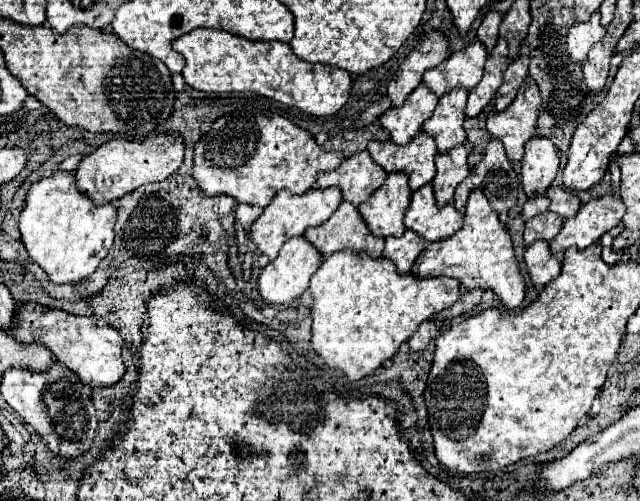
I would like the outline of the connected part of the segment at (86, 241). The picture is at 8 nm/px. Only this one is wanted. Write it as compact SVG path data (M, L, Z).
M56 171L32 183L26 193L26 205L20 215L22 243L34 263L38 263L52 283L78 285L82 279L92 275L98 263L108 255L114 241L116 207L96 207L88 201L74 185L74 175Z

